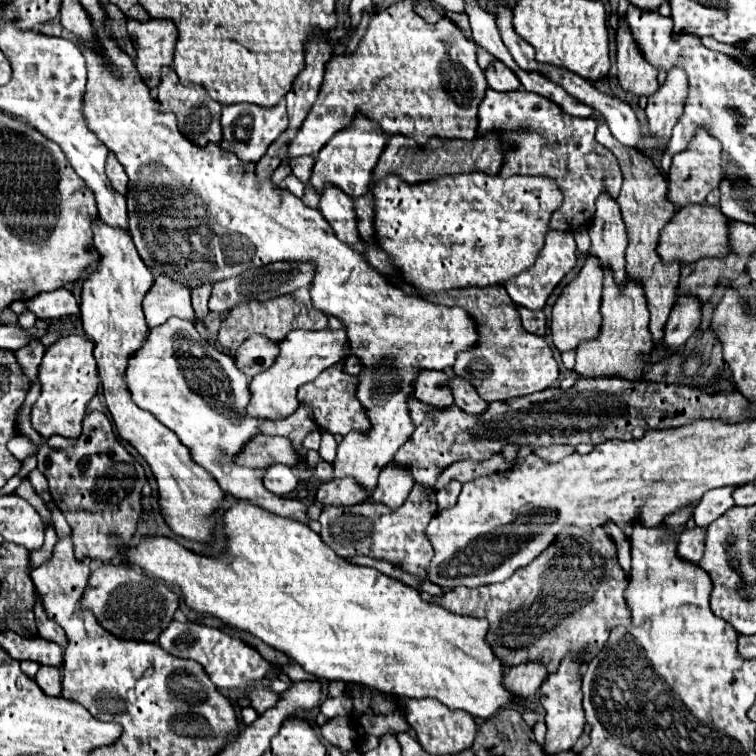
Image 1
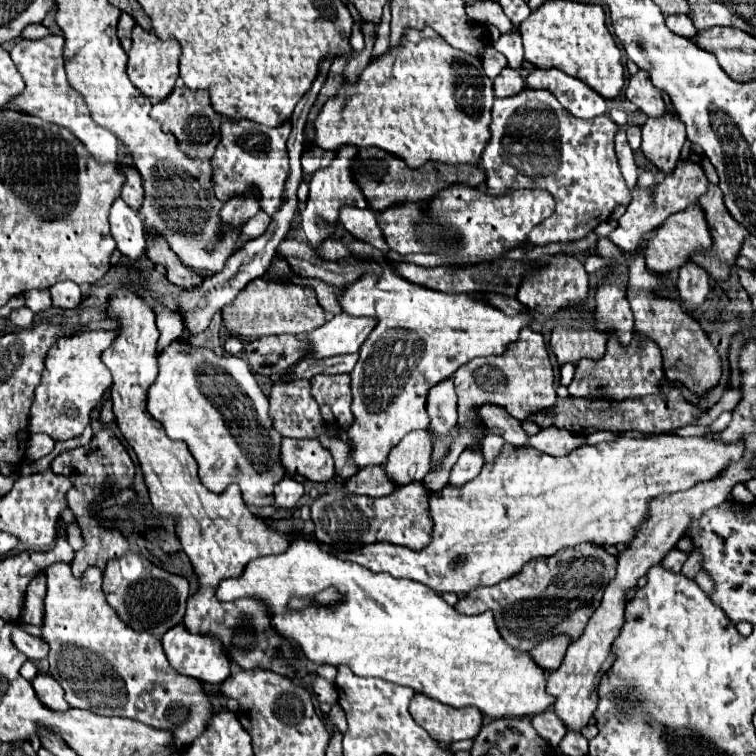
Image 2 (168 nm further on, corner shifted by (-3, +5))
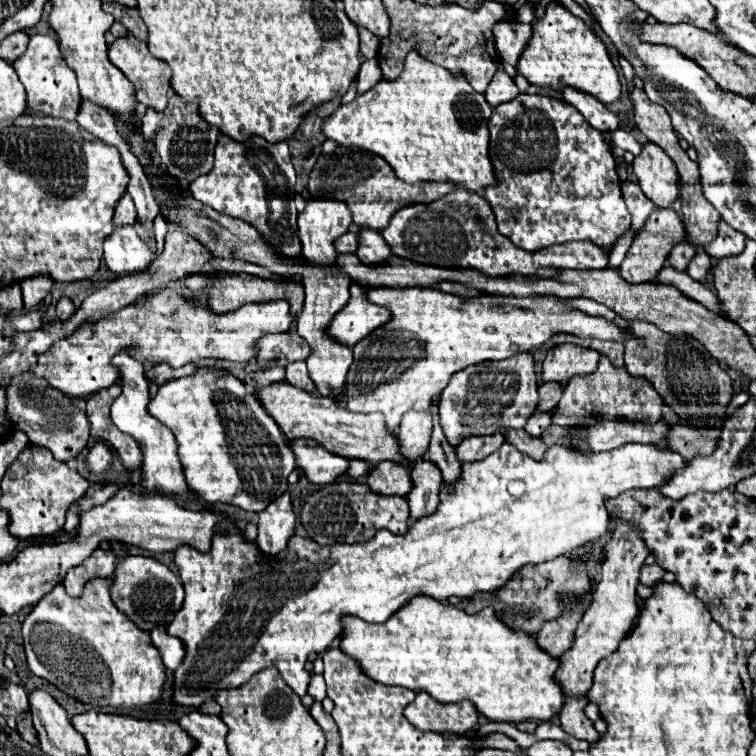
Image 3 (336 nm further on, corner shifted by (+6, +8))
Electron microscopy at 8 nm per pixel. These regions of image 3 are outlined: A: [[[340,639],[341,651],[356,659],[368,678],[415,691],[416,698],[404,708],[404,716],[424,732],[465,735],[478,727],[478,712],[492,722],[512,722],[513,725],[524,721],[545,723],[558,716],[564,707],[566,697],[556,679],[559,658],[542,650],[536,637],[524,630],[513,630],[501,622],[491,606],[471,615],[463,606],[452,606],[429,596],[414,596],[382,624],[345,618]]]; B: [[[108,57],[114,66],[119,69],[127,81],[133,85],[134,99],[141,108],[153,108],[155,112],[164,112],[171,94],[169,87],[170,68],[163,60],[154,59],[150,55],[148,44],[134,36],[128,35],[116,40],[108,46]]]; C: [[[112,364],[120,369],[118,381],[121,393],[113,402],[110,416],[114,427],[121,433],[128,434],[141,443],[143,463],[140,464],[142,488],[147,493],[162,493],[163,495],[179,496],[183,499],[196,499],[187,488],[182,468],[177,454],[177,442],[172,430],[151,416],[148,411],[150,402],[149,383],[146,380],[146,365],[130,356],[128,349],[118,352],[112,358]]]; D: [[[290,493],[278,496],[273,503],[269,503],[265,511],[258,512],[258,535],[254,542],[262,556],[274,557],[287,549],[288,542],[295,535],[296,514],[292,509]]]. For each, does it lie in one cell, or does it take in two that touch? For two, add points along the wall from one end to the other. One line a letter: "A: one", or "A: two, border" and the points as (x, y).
A: two, border (416, 693), (424, 690), (435, 699), (443, 702), (468, 699), (478, 711)
B: one
C: one
D: one

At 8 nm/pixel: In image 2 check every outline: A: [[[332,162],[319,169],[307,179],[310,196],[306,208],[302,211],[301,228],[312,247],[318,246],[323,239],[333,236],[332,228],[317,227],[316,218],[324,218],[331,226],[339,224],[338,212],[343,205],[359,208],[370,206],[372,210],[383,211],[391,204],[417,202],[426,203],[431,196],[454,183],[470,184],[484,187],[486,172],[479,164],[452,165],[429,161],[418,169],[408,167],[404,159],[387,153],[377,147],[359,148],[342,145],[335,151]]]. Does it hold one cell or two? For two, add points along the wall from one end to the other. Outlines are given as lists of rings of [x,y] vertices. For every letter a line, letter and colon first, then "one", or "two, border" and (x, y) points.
A: two, border (360, 149), (356, 162), (353, 165), (353, 176), (369, 205)

